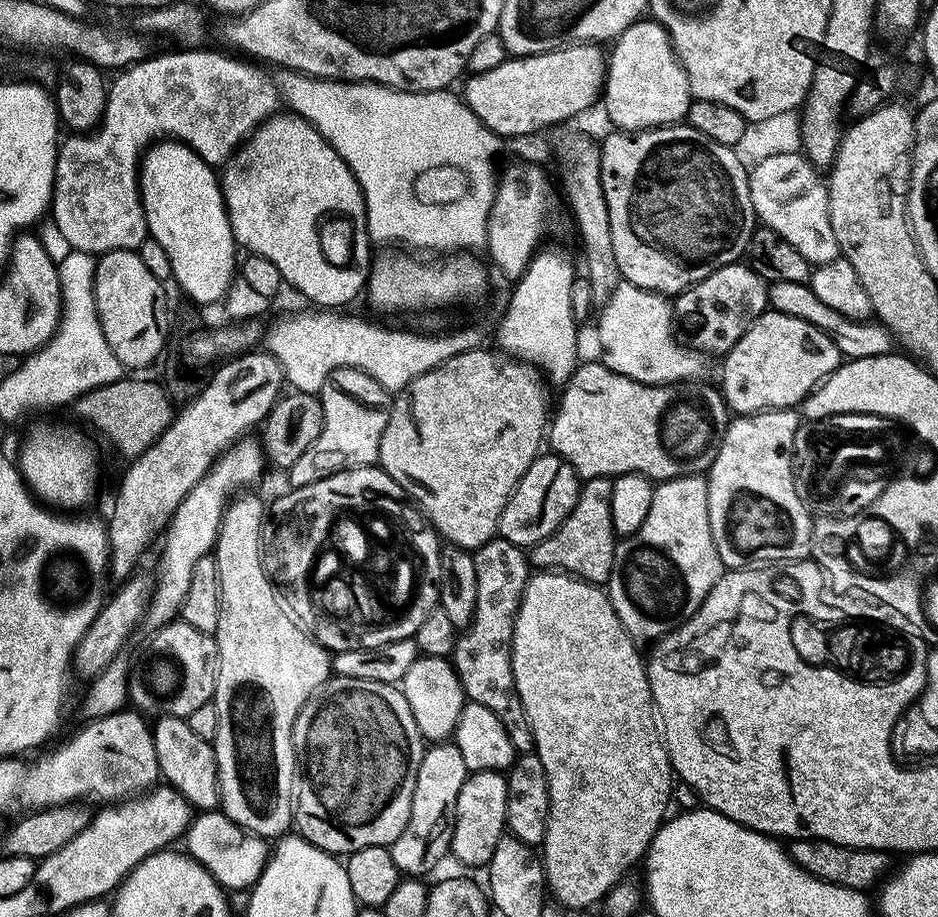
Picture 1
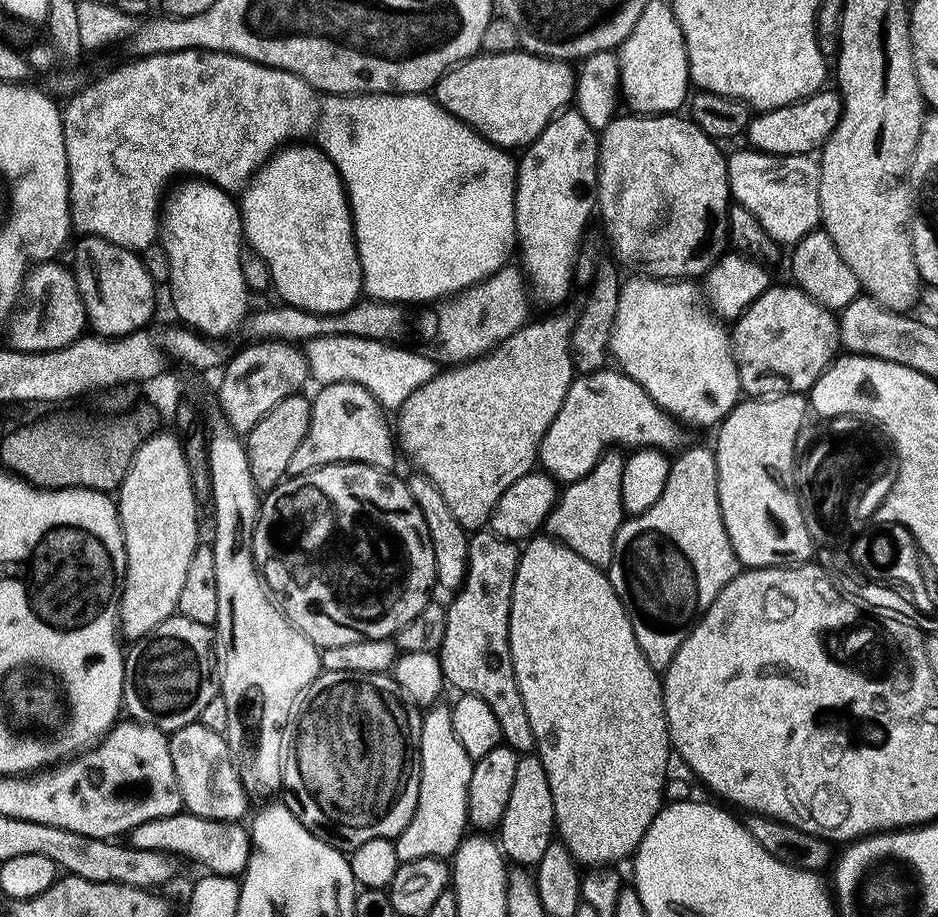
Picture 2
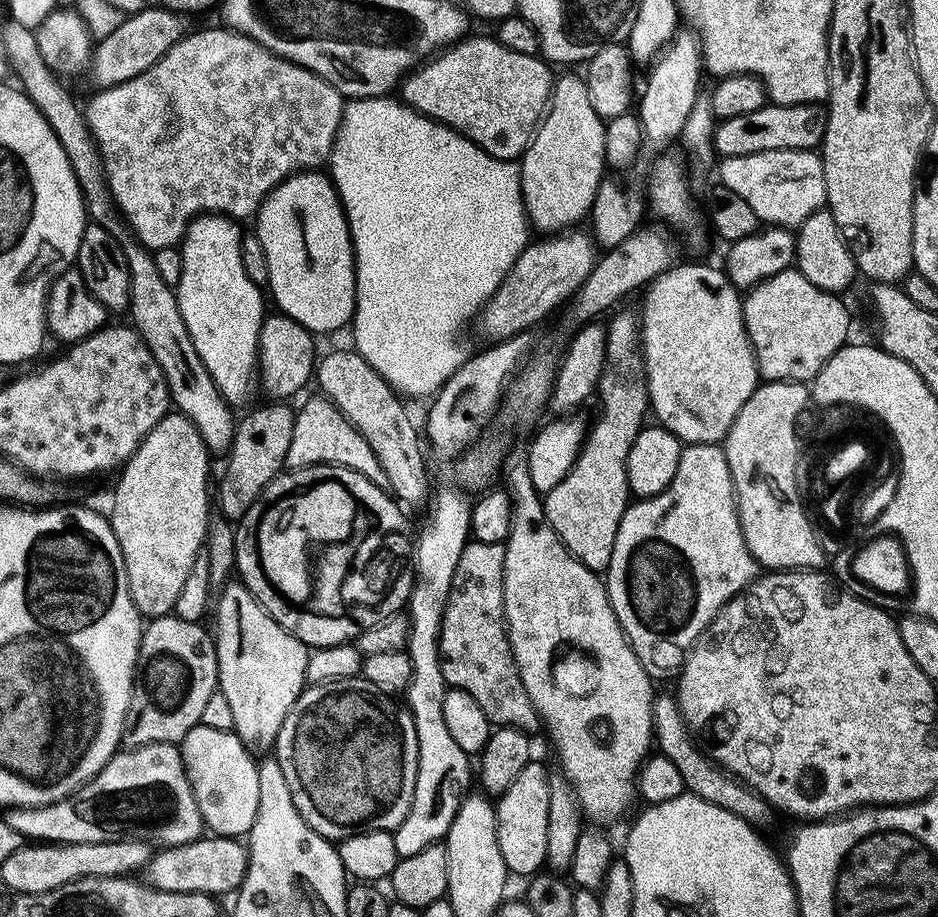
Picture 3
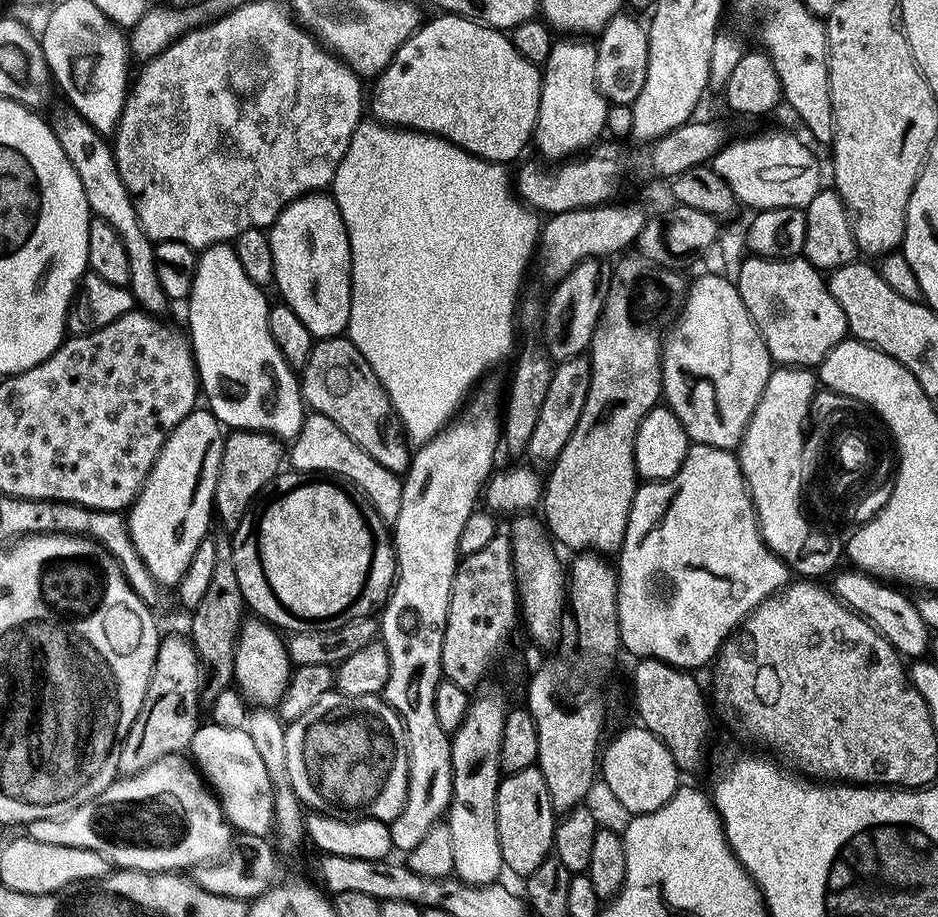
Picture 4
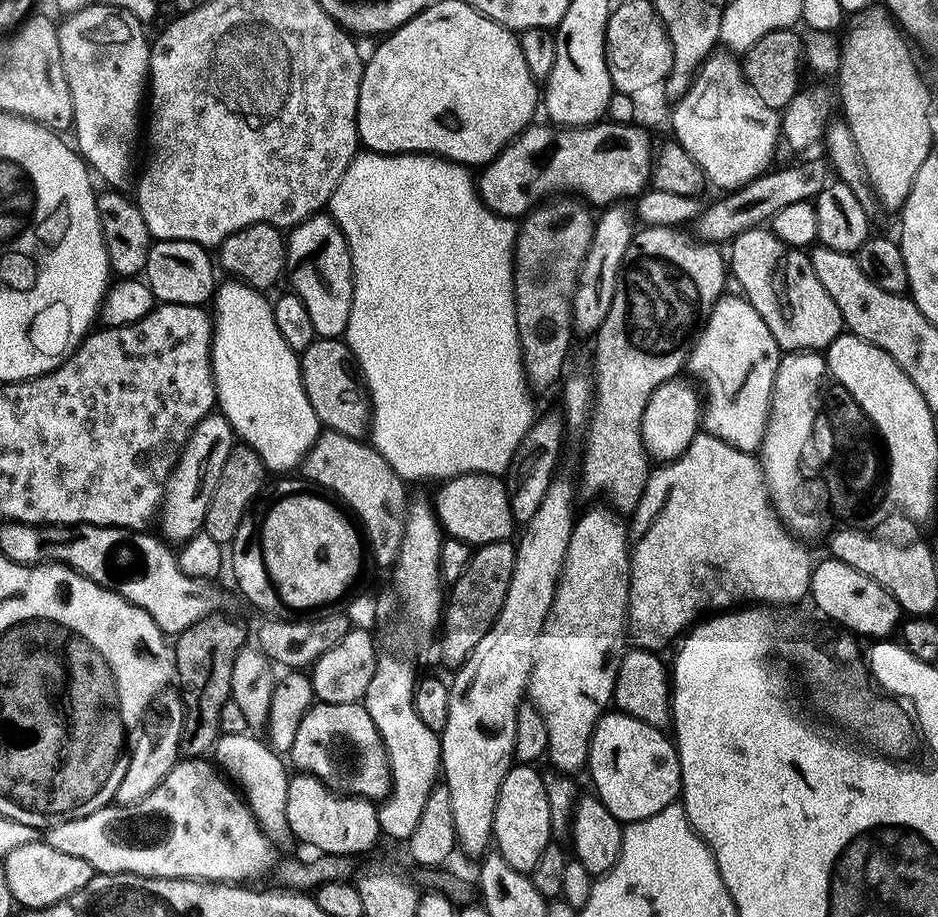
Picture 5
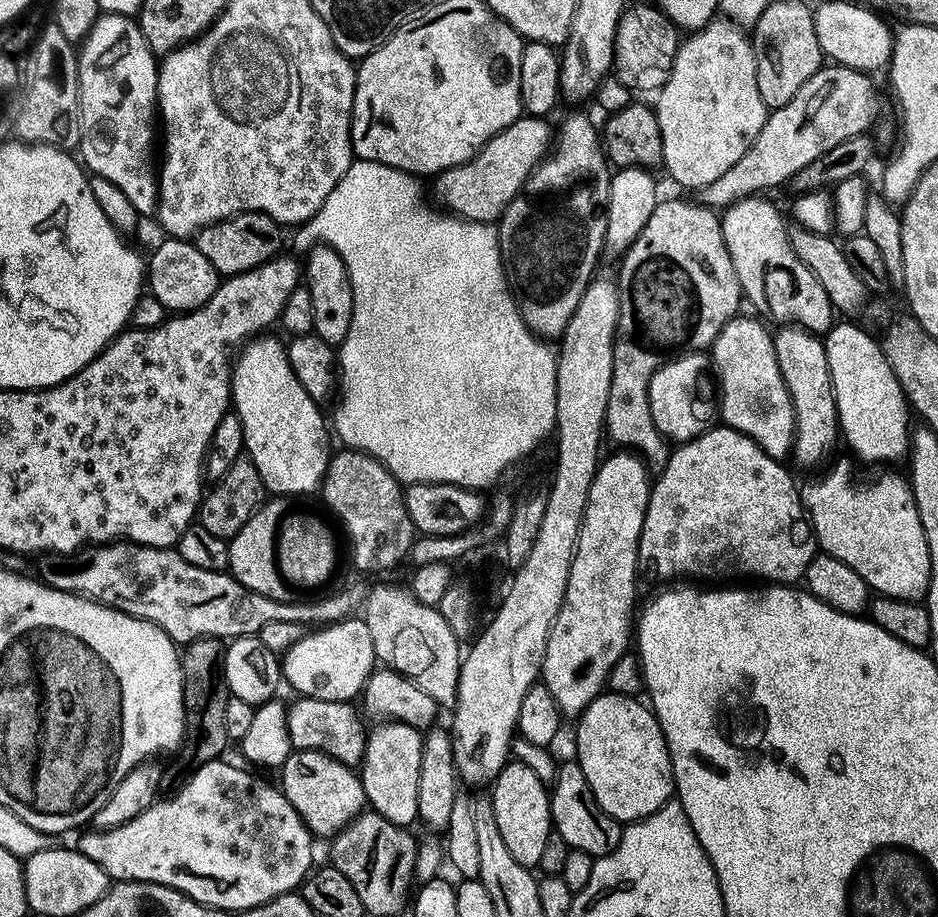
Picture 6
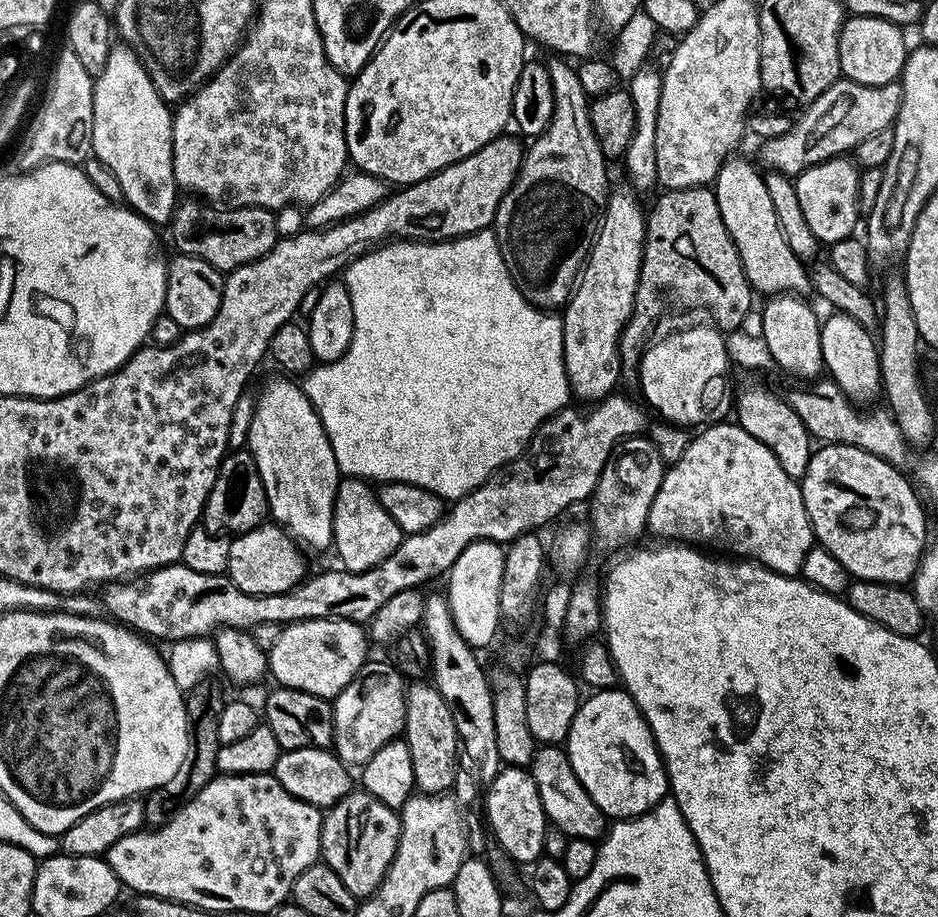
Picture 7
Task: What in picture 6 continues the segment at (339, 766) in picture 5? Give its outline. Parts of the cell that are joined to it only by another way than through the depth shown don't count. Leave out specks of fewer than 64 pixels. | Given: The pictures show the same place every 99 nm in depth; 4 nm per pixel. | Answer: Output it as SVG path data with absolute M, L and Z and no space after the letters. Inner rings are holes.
M296 698L288 704L288 729L292 747L306 752L324 752L330 758L349 766L356 766L364 759L366 739L365 721L361 713L352 709L351 703L343 700L319 700L318 698Z

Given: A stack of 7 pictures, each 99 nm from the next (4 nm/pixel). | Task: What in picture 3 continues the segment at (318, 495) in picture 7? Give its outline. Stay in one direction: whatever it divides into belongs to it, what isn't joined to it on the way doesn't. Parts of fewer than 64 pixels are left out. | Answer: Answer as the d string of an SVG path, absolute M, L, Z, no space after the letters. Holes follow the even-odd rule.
M197 216L179 245L182 278L174 289L198 357L229 406L244 404L258 392L260 327L266 315L261 289L242 270L240 228L237 221L226 216Z

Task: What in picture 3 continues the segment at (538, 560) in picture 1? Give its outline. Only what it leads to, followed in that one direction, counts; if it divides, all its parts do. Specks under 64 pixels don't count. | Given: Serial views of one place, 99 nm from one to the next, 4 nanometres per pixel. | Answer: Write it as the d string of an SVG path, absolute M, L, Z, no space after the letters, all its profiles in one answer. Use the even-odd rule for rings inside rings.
M616 310L611 313L612 321L607 321L606 327L606 362L604 363L604 373L600 379L598 389L598 400L600 396L600 409L596 412L596 421L591 421L590 427L587 429L584 444L580 447L580 453L576 455L576 461L572 469L566 474L566 478L562 478L562 482L558 482L558 486L554 486L554 490L543 493L544 513L550 522L550 526L554 526L554 534L558 534L558 538L566 546L566 550L570 550L570 554L574 558L578 558L578 562L582 562L591 572L597 574L607 573L610 566L610 554L614 554L614 538L618 538L618 526L622 522L622 514L628 509L630 503L630 493L628 491L628 479L626 478L626 458L630 454L630 446L634 446L634 438L638 438L641 428L645 427L647 417L650 412L648 403L648 375L644 372L644 354L640 342L640 317L635 311L620 312Z

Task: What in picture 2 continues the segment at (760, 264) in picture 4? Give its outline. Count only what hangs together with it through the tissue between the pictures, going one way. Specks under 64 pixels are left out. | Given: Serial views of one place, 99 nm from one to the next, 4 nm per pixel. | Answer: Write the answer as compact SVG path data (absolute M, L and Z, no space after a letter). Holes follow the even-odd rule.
M769 286L761 296L741 314L731 329L732 347L736 353L736 369L741 393L748 398L791 396L807 393L814 382L828 369L841 351L840 321L837 313L824 308L810 298L801 288L776 288Z

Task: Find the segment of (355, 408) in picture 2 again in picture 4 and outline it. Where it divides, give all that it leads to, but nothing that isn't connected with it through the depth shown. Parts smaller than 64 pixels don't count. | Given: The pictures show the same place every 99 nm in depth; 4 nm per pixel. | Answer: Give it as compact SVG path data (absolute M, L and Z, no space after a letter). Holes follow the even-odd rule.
M309 411L305 415L298 434L290 444L290 464L297 472L319 472L329 476L340 476L343 480L350 481L358 490L362 490L362 494L372 503L372 509L381 521L384 519L394 522L398 518L398 509L402 506L403 479L376 462L370 454L366 454L357 442L324 414Z

